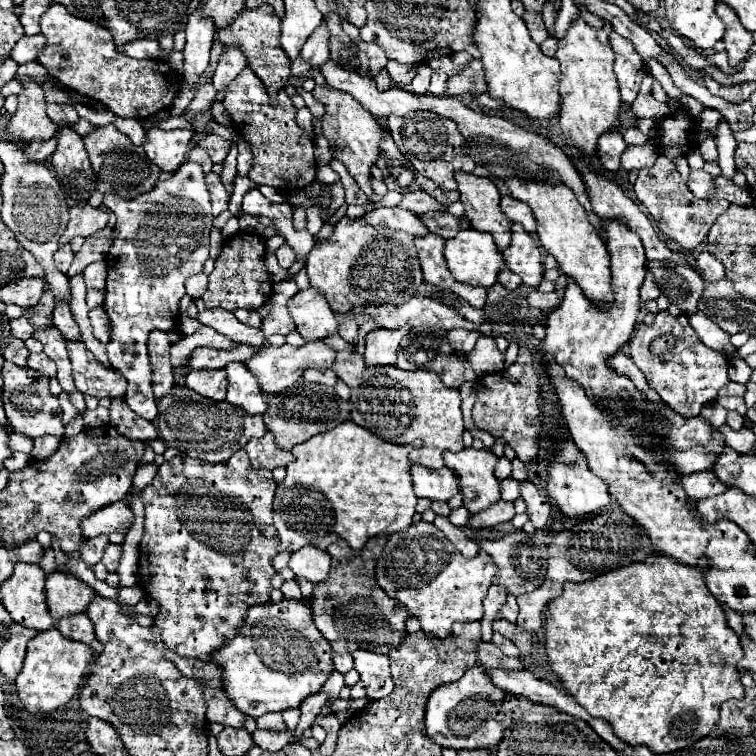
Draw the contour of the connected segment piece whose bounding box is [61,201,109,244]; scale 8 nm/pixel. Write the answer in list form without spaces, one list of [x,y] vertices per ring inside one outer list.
[[[85,201],[69,208],[69,216],[70,220],[69,224],[67,224],[67,230],[61,236],[61,242],[63,244],[71,242],[71,238],[75,238],[75,236],[87,238],[87,236],[95,234],[97,230],[105,228],[107,226],[107,220],[109,220],[109,214],[107,212],[89,206]]]

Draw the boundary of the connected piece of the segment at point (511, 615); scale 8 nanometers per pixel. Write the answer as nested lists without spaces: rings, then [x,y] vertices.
[[[507,594],[507,602],[501,608],[501,616],[505,620],[509,620],[509,622],[515,622],[517,620],[517,614],[519,614],[519,606],[515,602],[515,596],[513,594]]]

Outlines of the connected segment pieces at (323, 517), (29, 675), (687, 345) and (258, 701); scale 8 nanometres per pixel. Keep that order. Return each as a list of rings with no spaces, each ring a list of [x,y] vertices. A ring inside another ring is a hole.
[[[351,420],[295,446],[291,450],[295,460],[287,464],[287,476],[277,484],[273,502],[279,552],[295,552],[303,546],[327,550],[339,538],[359,550],[373,536],[407,530],[417,506],[407,458],[412,449],[383,442]]]
[[[57,628],[39,632],[35,638],[27,642],[27,656],[15,680],[21,704],[31,714],[47,714],[67,704],[79,692],[91,662],[91,650],[83,642],[67,640],[63,634],[59,634]]]
[[[661,311],[656,315],[651,326],[639,324],[629,342],[629,354],[637,364],[637,368],[645,374],[649,386],[655,388],[655,392],[661,396],[661,400],[679,414],[683,414],[685,418],[699,416],[701,408],[713,402],[717,392],[729,382],[727,356],[707,346],[701,346],[699,336],[695,334],[695,330],[691,328],[687,317],[683,314],[674,317],[668,311]],[[668,333],[676,337],[674,347],[664,354],[653,354],[651,342]]]
[[[281,600],[281,602],[265,602],[255,604],[247,610],[243,620],[243,628],[239,634],[225,642],[219,650],[211,654],[211,662],[221,668],[223,690],[227,698],[235,704],[237,710],[243,710],[245,716],[259,718],[267,712],[283,712],[287,708],[299,706],[309,694],[323,688],[325,680],[333,672],[333,650],[329,642],[319,634],[317,626],[313,624],[311,608],[303,602],[295,600]]]

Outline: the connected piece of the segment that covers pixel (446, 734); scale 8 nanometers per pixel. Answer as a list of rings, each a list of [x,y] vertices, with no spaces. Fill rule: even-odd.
[[[473,666],[463,674],[461,680],[443,684],[431,692],[425,706],[427,736],[439,746],[453,750],[495,746],[499,744],[499,738],[503,738],[503,730],[507,728],[507,714],[499,710],[503,698],[507,698],[507,694],[503,694],[503,690],[495,690],[495,686],[487,682],[487,674]]]

